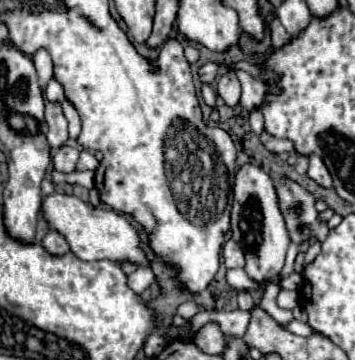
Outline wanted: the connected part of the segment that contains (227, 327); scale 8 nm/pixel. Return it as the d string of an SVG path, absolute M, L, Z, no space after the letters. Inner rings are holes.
M208 309L208 311L202 311L192 317L192 329L196 331L198 327L204 327L208 323L216 323L224 333L230 333L234 337L242 337L248 329L250 317L252 317L252 311L242 311L242 309L236 309L236 311Z

